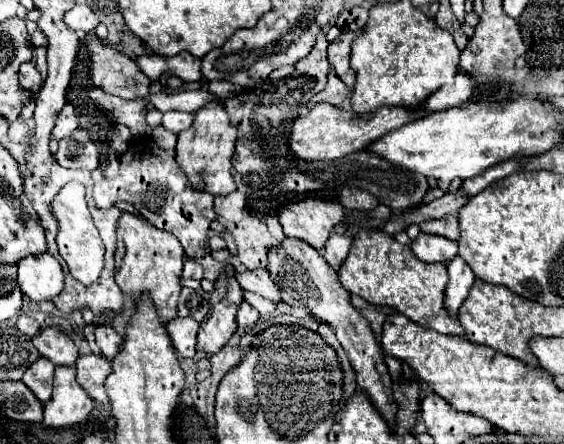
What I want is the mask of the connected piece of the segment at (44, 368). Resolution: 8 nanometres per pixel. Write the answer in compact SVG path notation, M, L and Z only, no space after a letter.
M39 358L37 362L33 362L25 374L23 374L23 382L33 390L33 394L45 404L51 396L51 386L53 386L53 362L47 358Z

